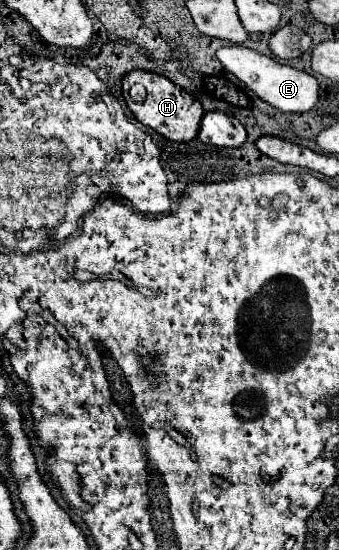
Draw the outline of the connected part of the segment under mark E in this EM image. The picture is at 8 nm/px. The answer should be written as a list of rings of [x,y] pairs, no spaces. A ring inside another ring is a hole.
[[[228,45],[216,51],[216,57],[224,65],[226,71],[236,75],[250,91],[254,91],[260,99],[276,107],[278,111],[288,113],[304,113],[310,111],[320,97],[320,83],[314,75],[300,71],[288,63],[278,63],[268,55],[262,55],[258,51],[252,51],[244,45]]]

